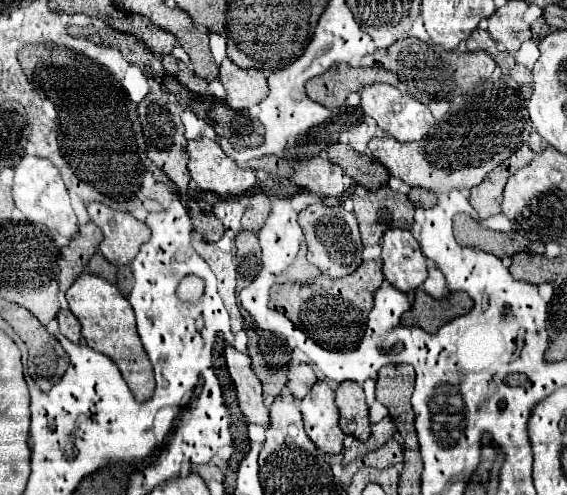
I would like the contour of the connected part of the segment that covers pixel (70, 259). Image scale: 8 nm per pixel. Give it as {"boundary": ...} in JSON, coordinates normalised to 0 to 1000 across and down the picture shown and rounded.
{"boundary":[[[150,453],[139,461],[139,477],[125,485],[118,501],[108,501],[108,549],[104,549],[104,582],[115,590],[132,562],[150,545],[157,521],[171,509],[182,485],[182,469],[168,453]]]}

